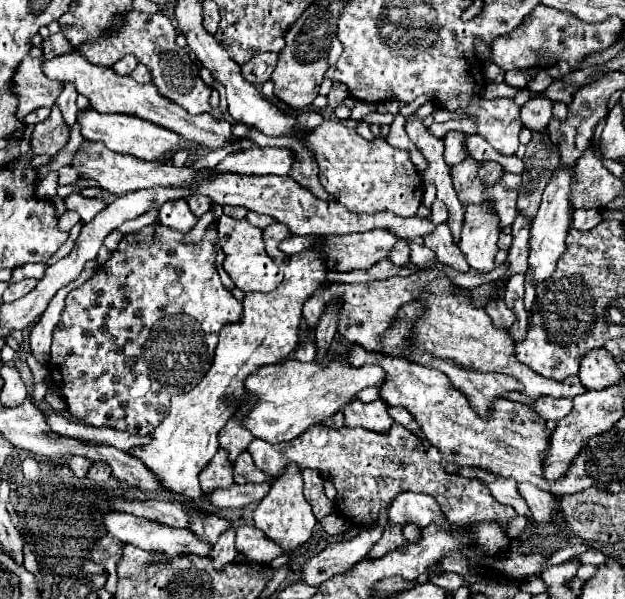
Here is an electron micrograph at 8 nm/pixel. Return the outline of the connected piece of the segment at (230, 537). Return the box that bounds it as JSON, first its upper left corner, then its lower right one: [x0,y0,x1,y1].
[209,525,237,571]

